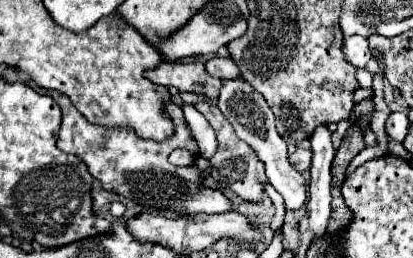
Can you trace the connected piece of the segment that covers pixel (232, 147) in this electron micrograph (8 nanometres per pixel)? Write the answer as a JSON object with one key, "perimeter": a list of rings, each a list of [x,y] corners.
{"perimeter":[[[198,101],[194,103],[194,107],[206,117],[206,121],[212,125],[212,129],[216,131],[216,139],[218,139],[218,147],[216,153],[208,159],[210,161],[210,175],[222,185],[232,189],[238,197],[256,203],[260,199],[260,195],[264,193],[264,185],[268,183],[266,175],[264,175],[264,165],[260,163],[260,159],[256,159],[256,153],[252,151],[252,147],[248,147],[244,141],[238,139],[238,135],[234,133],[232,125],[228,125],[228,121],[224,119],[224,115],[218,111],[218,107],[214,103],[208,101]]]}

